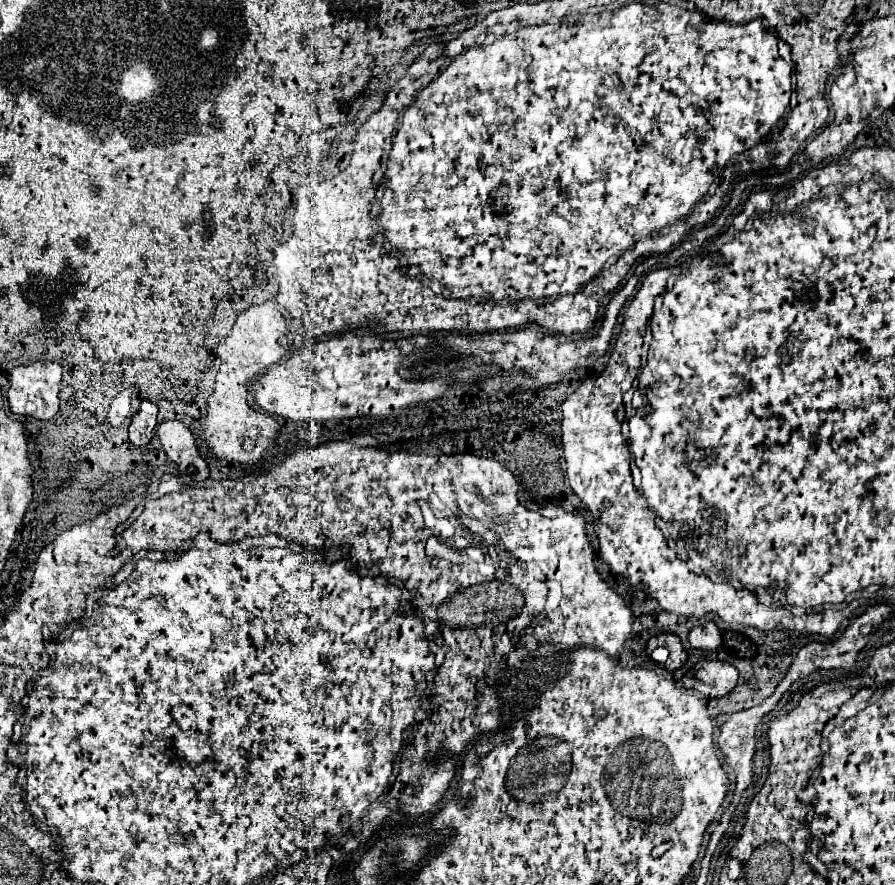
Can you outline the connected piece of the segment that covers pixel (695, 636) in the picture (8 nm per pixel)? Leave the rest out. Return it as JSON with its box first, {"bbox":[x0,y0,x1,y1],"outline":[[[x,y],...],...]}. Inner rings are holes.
{"bbox":[688,620,722,650],"outline":[[[710,620],[710,622],[694,628],[688,636],[688,642],[692,648],[698,648],[698,650],[716,650],[722,644],[722,632]]]}

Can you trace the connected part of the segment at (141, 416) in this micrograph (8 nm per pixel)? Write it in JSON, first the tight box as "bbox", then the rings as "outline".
{"bbox":[130,400,158,446],"outline":[[[144,400],[140,410],[132,416],[130,422],[130,442],[134,446],[146,446],[152,438],[152,430],[156,426],[156,416],[158,416],[158,408],[156,404]]]}

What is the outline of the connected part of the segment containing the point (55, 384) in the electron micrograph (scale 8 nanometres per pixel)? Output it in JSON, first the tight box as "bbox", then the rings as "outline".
{"bbox":[8,362,62,420],"outline":[[[34,362],[10,372],[8,402],[20,416],[50,420],[58,412],[62,366],[56,362]]]}

